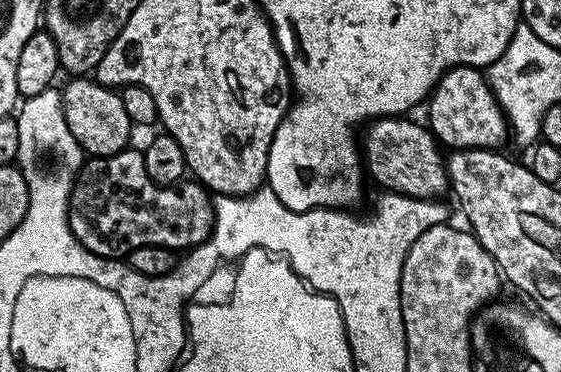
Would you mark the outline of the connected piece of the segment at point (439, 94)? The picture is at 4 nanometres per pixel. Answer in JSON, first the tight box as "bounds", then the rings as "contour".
{"bounds":[428,66,508,150],"contour":[[[457,66],[434,85],[430,93],[428,129],[450,150],[498,150],[508,142],[506,117],[492,92],[487,75],[477,66]]]}

